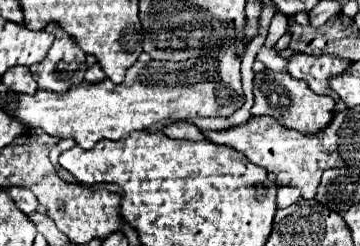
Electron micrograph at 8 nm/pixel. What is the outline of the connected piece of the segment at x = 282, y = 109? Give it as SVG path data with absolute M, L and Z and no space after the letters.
M264 69L260 73L254 73L254 107L252 115L272 115L278 123L284 127L292 127L306 133L316 133L322 127L326 127L332 121L336 103L332 97L316 95L308 83L294 79L288 73Z

